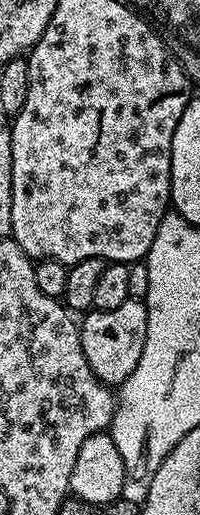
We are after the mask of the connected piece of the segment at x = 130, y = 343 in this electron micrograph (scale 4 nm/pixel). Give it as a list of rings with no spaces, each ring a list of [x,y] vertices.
[[[129,299],[121,303],[121,307],[113,307],[113,311],[101,311],[95,309],[88,312],[84,321],[79,325],[79,338],[81,339],[81,351],[85,351],[85,359],[93,371],[93,375],[108,387],[118,387],[123,384],[129,375],[137,368],[137,362],[141,359],[141,351],[145,351],[145,331],[147,330],[147,306],[142,300]]]

